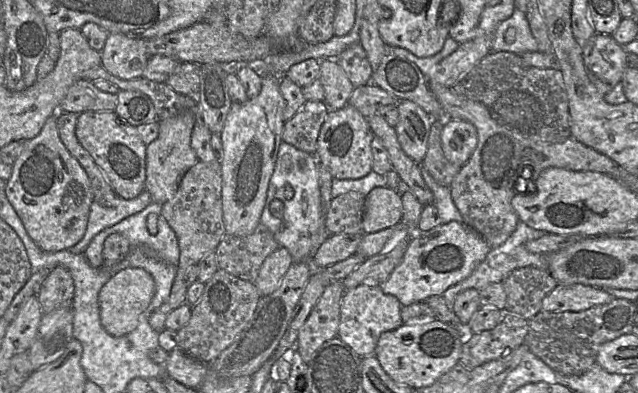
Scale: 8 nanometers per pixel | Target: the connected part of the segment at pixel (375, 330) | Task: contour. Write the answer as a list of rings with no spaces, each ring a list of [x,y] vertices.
[[[362,283],[347,289],[340,300],[337,336],[360,357],[374,355],[377,341],[383,332],[394,330],[403,324],[398,299],[385,294],[379,284]]]

